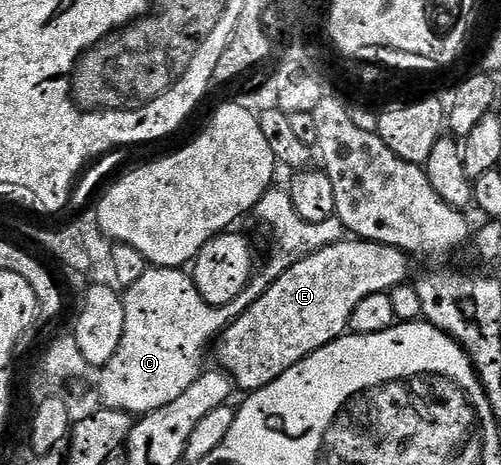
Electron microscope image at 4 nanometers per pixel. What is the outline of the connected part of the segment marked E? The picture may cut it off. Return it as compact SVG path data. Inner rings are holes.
M342 240L337 243L333 243L331 246L323 247L320 251L313 252L312 255L307 256L297 264L293 264L291 268L284 275L276 280L268 291L255 304L253 304L243 315L237 316L232 323L227 326L227 329L222 331L217 338L217 346L219 342L219 362L224 374L228 374L231 377L232 383L236 387L239 386L247 392L254 392L270 387L272 382L277 382L279 377L287 373L289 368L300 365L306 358L310 358L313 352L318 350L326 350L327 345L331 342L335 342L338 338L342 338L344 334L348 333L351 317L353 316L353 308L357 308L357 304L361 304L361 300L365 300L365 296L373 296L374 294L385 294L390 292L394 286L402 286L408 281L407 278L411 274L411 265L413 265L412 259L404 252L404 250L398 250L393 248L389 244L377 244L376 242L364 242L362 240Z

